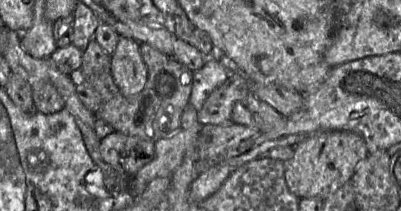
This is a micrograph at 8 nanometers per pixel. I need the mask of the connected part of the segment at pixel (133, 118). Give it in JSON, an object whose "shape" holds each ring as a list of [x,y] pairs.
{"shape":[[[140,43],[139,49],[148,71],[147,82],[139,94],[124,96],[111,71],[87,76],[85,80],[100,96],[100,107],[94,113],[96,118],[106,121],[118,132],[156,142],[181,129],[181,116],[191,94],[193,71],[147,43]]]}

